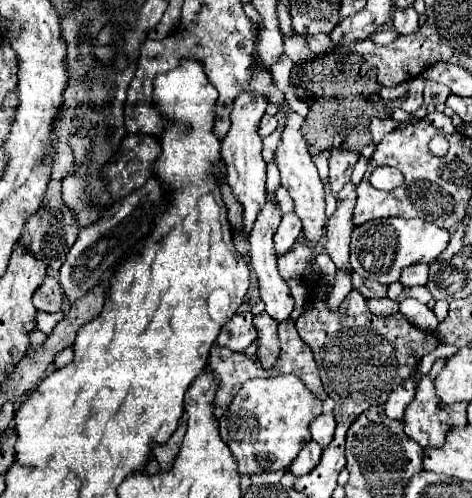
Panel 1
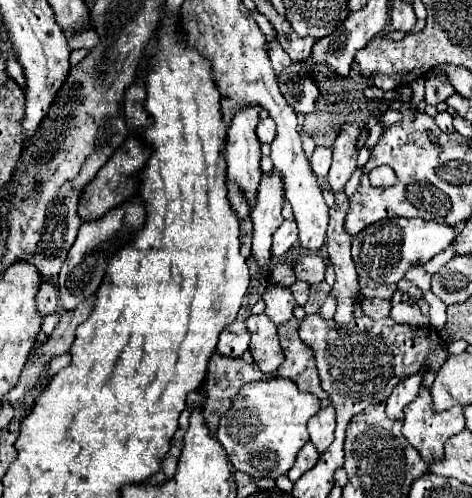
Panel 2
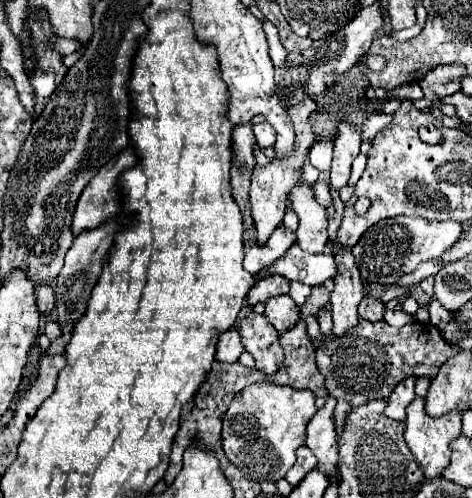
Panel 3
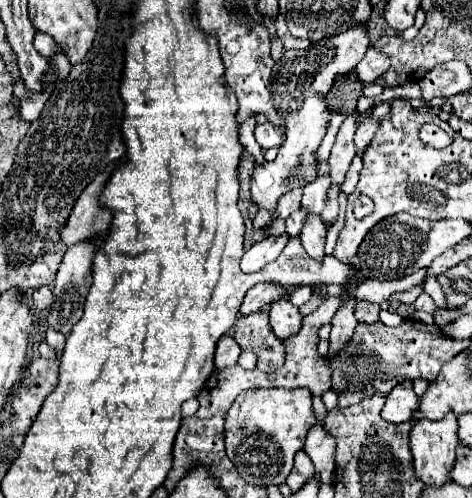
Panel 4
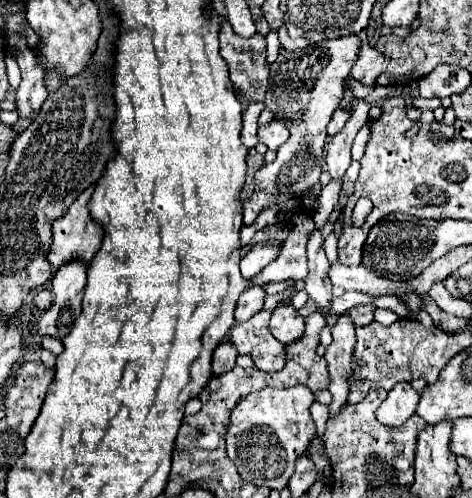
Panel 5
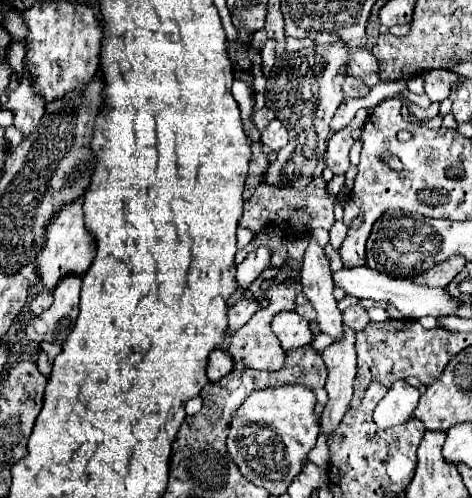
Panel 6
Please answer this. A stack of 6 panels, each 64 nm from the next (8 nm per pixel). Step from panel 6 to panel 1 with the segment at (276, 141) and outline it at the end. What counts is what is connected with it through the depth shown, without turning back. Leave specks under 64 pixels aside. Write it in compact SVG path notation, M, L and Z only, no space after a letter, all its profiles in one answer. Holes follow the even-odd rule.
M264 114L262 116L262 120L260 120L260 130L258 130L258 134L262 136L262 138L266 138L268 134L272 134L274 132L274 128L278 126L278 122L276 122L276 116L268 116L268 114Z

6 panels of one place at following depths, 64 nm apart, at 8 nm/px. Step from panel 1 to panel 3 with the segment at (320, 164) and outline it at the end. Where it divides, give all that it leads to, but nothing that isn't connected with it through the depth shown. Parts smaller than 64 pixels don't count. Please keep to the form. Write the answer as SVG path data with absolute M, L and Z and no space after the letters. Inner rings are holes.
M320 140L312 146L310 150L310 162L314 168L326 176L330 172L330 162L332 162L332 142L330 140Z

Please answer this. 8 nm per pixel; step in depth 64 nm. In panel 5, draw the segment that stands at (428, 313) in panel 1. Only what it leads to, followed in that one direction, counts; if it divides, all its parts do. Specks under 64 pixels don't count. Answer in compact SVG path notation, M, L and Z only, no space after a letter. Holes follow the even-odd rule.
M376 308L374 320L380 322L380 324L384 324L384 326L392 326L398 320L398 316L392 310L380 310L380 308Z

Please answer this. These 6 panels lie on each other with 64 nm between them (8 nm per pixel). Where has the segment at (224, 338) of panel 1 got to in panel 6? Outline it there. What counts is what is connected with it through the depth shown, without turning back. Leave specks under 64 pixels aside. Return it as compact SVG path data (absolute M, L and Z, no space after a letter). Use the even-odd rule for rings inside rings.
M216 348L210 354L210 360L208 360L208 378L210 378L210 382L216 382L222 376L226 376L228 372L232 372L232 366L234 366L234 362L232 362L232 356L228 356L228 350Z

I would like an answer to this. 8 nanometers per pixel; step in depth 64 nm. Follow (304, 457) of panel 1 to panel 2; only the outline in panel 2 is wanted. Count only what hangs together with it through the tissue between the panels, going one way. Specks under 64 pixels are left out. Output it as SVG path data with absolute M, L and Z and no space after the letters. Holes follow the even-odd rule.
M308 442L308 444L304 444L304 448L298 452L298 456L296 456L296 462L294 462L294 466L290 468L290 472L286 474L292 482L296 482L304 472L308 472L314 464L316 464L316 460L320 458L320 452L314 448L314 444L312 442Z

